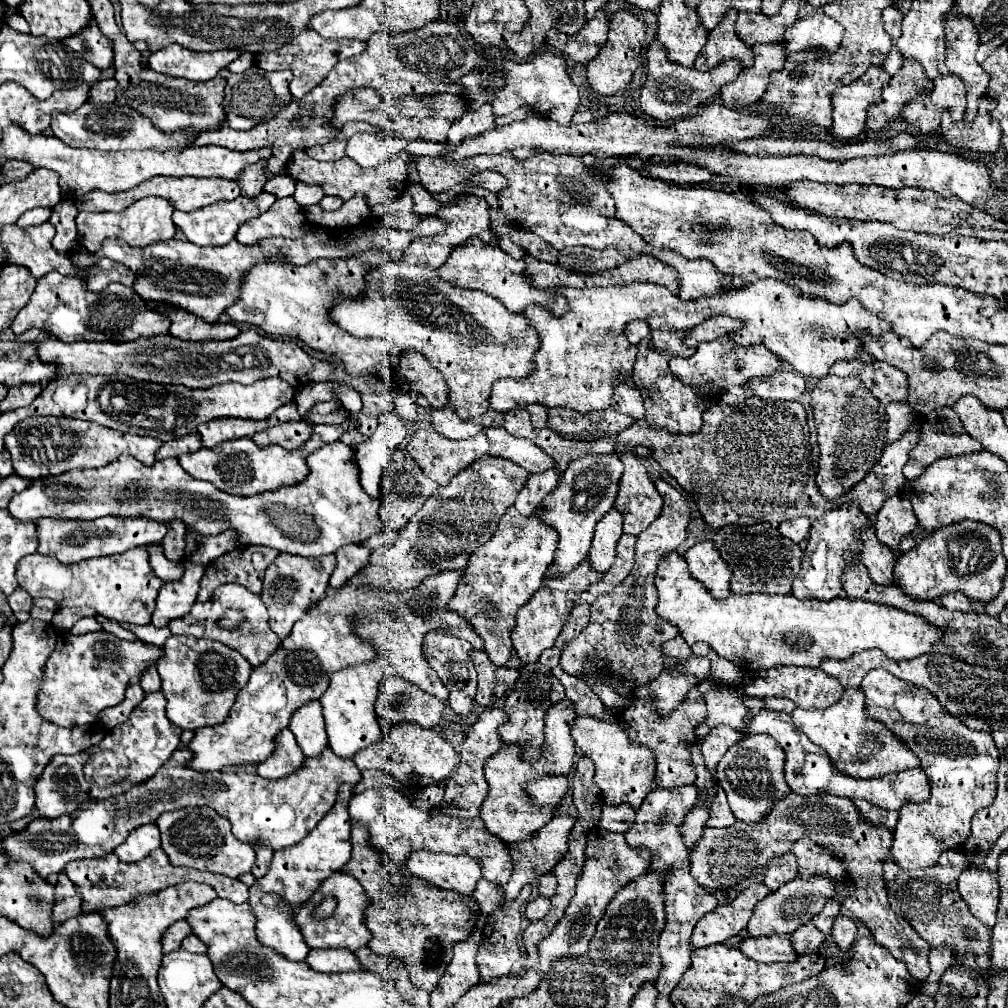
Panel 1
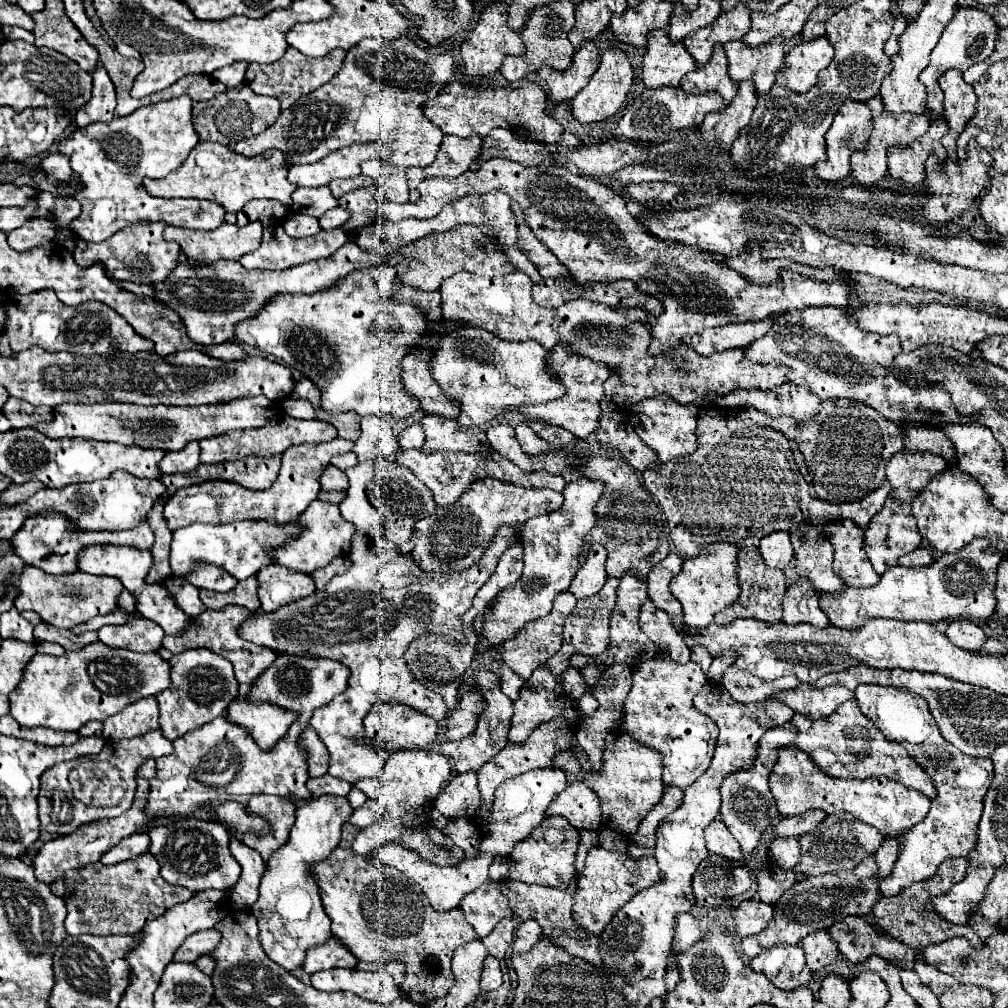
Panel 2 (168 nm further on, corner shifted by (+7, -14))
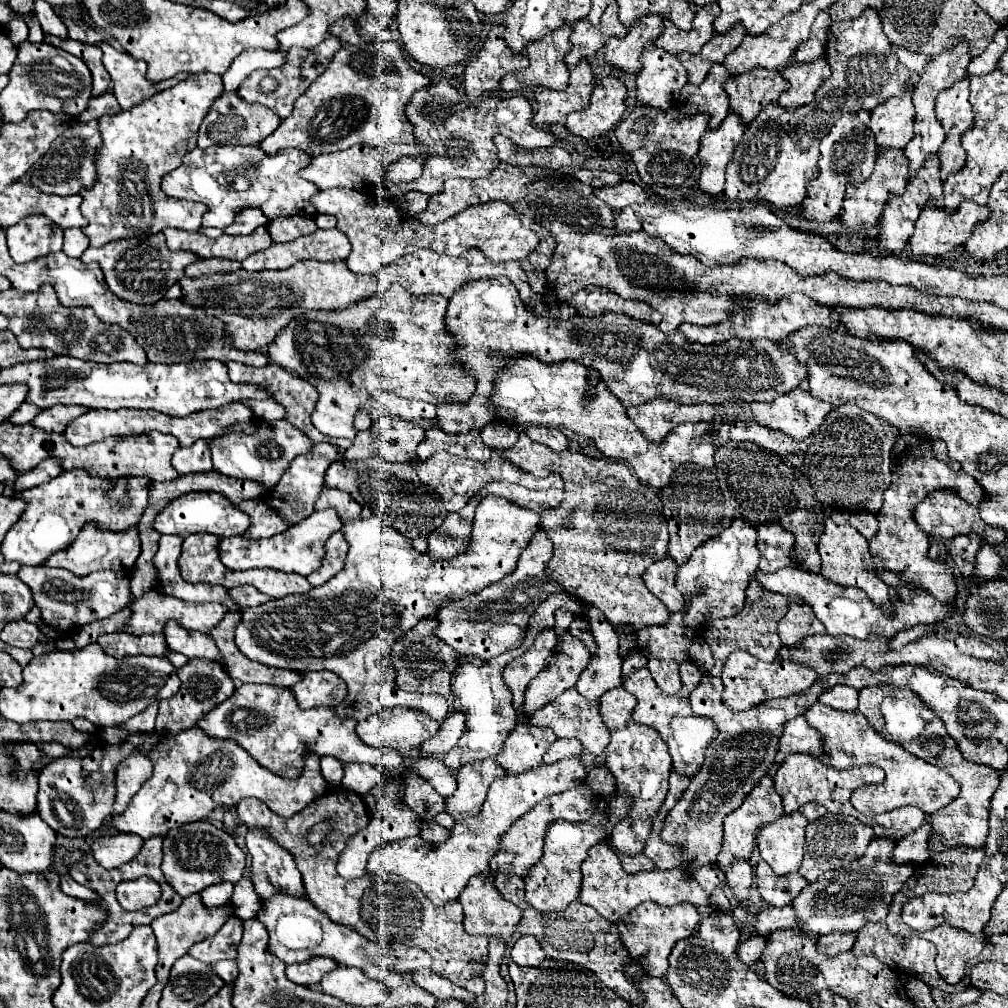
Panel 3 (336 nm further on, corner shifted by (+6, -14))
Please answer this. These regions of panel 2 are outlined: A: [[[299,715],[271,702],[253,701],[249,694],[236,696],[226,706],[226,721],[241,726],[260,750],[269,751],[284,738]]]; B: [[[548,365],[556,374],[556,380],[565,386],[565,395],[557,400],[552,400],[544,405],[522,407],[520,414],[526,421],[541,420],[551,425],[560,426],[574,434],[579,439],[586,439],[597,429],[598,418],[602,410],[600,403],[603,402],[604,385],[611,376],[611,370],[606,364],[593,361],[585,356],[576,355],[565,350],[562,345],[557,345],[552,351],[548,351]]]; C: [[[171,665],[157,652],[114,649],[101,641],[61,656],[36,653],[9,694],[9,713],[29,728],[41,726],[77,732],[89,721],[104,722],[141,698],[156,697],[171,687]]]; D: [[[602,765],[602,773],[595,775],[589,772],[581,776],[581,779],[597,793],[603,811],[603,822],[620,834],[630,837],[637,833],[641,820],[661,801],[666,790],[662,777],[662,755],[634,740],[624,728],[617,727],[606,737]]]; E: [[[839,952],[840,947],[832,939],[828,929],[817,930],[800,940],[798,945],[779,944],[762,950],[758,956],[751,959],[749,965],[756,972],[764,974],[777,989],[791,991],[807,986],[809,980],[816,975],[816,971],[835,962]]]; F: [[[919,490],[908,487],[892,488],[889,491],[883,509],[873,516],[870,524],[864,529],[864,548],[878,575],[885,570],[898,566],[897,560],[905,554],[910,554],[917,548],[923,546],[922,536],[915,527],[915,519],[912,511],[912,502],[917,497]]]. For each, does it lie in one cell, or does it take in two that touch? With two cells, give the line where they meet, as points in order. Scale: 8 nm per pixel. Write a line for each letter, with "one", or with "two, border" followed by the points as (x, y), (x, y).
A: one
B: one
C: one
D: one
E: two, border (799, 945), (804, 953), (806, 964), (815, 971)
F: one

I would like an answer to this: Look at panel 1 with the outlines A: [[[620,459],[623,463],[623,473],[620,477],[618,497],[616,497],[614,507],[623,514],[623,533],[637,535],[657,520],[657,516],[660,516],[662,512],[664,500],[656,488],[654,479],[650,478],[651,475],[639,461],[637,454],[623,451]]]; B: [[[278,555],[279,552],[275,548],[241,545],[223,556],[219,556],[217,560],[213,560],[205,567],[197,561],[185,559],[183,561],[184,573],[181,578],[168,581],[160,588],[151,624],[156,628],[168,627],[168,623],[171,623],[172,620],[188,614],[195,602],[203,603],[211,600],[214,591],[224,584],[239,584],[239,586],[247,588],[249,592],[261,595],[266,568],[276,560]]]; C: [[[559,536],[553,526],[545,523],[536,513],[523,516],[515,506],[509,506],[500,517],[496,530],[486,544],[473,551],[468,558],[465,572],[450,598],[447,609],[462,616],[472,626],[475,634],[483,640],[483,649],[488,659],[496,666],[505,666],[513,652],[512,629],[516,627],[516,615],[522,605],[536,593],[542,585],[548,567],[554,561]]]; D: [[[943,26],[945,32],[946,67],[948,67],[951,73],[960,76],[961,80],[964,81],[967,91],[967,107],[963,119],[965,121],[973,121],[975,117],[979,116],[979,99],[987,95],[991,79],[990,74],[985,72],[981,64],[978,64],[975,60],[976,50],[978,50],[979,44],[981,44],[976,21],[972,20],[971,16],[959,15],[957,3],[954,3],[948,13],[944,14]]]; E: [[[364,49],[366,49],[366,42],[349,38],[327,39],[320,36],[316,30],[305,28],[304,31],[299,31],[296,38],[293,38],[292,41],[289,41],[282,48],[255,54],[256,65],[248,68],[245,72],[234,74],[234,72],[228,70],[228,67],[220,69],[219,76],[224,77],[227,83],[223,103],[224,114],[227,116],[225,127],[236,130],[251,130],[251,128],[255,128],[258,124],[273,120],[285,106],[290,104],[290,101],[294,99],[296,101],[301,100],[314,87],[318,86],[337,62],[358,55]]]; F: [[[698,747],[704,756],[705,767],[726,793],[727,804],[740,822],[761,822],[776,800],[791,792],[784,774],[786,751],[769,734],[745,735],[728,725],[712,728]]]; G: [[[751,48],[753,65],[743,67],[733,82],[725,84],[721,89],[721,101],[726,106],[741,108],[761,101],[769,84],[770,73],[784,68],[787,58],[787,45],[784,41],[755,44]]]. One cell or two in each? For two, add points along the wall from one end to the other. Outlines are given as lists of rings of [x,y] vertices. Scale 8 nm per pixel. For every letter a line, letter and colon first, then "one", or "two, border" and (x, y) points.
A: one
B: two, border (205, 567), (198, 585), (197, 601)
C: one
D: one
E: two, border (256, 66), (264, 70), (287, 69), (292, 74), (289, 88), (290, 93), (295, 98)
F: two, border (745, 737), (734, 743), (721, 756), (715, 765), (714, 777)
G: one

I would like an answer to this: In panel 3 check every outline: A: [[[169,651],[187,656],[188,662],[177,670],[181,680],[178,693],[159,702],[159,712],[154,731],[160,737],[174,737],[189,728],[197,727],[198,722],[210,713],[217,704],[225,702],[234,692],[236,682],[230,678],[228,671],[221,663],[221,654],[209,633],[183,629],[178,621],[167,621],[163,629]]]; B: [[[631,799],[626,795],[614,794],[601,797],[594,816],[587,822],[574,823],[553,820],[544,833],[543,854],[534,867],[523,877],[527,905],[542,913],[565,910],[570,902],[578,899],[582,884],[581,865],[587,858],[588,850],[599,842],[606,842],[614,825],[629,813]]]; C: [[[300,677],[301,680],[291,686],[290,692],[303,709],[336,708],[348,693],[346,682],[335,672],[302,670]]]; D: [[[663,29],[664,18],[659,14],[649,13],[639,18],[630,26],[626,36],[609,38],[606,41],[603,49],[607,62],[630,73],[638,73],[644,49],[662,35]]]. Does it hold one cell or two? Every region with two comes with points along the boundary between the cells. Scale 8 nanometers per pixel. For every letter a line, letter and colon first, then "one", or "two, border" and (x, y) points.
A: two, border (190, 659), (192, 657), (206, 657), (220, 663)
B: one
C: one
D: one

